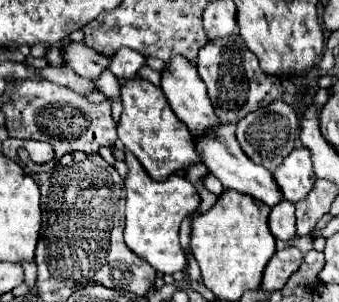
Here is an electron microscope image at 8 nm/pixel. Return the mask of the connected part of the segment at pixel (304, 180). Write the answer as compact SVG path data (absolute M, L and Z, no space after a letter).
M305 147L293 149L291 155L283 161L283 165L277 167L273 177L287 201L291 201L291 203L303 201L317 181L315 173L313 173L309 149L305 149Z

